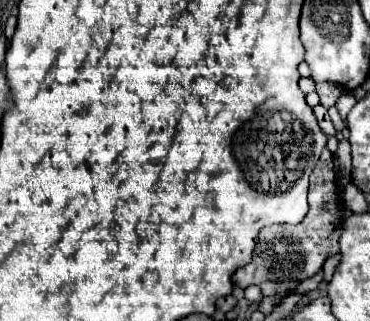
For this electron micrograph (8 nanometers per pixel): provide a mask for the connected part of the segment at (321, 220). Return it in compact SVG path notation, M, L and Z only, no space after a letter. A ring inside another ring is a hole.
M324 148L318 158L318 164L310 174L310 190L308 190L310 210L306 218L296 226L276 224L264 228L260 232L260 240L256 244L252 262L238 268L232 276L232 282L238 284L240 288L256 284L260 286L264 296L270 296L270 294L284 294L286 290L294 288L300 280L318 274L322 264L330 256L338 254L338 236L342 228L342 218L340 218L340 188L336 180L338 176L334 170L332 154L328 148Z

